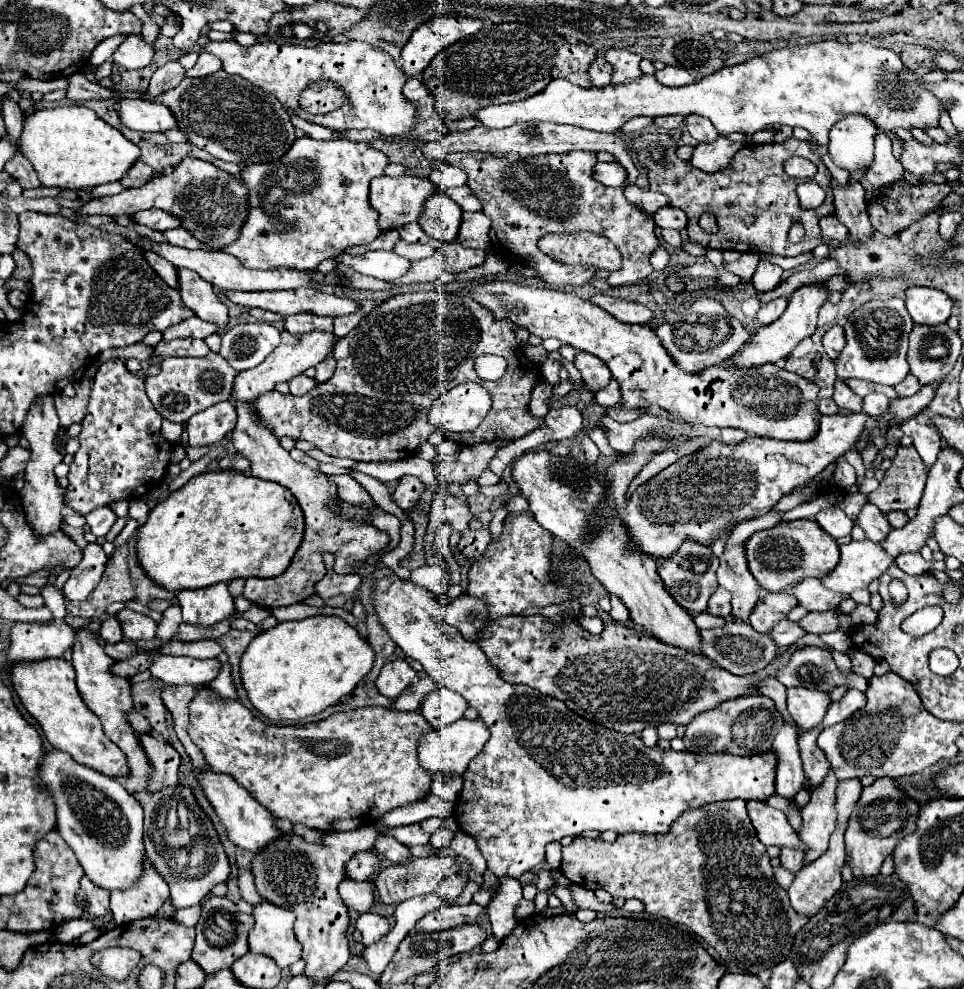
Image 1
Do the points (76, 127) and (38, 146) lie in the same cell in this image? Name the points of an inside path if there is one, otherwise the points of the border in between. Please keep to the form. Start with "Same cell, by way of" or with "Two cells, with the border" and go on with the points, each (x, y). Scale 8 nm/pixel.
Same cell, by way of (54, 126)

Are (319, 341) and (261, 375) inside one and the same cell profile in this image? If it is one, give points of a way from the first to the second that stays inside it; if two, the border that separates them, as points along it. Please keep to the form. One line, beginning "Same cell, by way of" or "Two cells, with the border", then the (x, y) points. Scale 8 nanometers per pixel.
Same cell, by way of (281, 367)

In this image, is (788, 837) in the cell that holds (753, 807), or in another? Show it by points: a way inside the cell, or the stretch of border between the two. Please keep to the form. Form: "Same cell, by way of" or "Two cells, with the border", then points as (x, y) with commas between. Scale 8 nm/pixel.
Same cell, by way of (770, 821)

